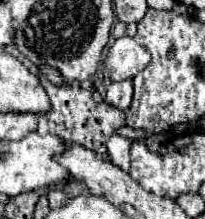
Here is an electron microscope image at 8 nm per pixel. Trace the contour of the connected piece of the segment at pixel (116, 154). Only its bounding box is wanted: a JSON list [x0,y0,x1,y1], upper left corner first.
[108,135,130,171]

